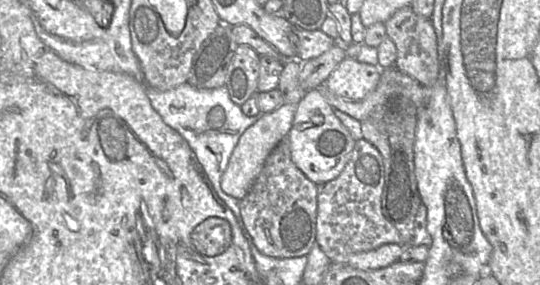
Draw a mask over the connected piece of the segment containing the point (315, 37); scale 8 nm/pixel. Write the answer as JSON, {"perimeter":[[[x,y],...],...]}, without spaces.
{"perimeter":[[[294,25],[292,27],[293,34],[291,38],[292,42],[295,42],[297,60],[300,62],[319,57],[336,43],[334,39],[319,29],[309,31]]]}

